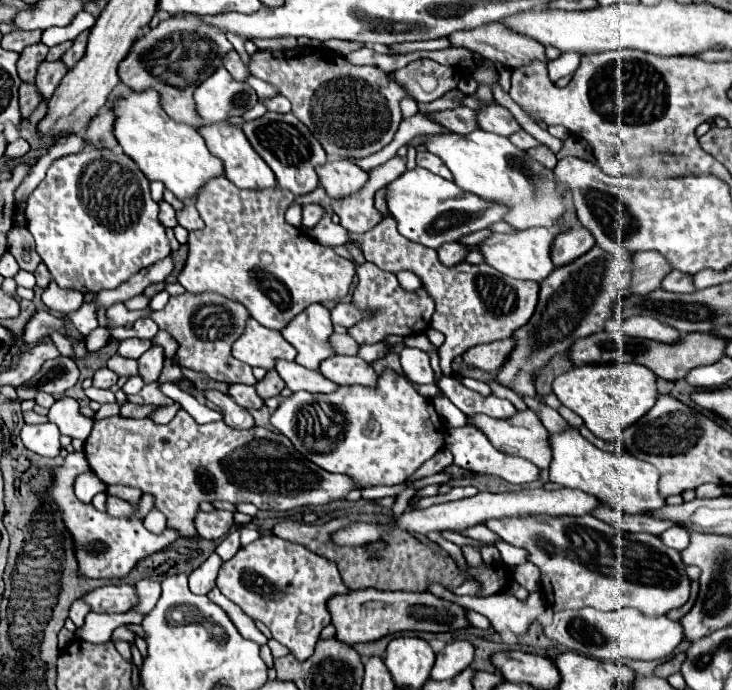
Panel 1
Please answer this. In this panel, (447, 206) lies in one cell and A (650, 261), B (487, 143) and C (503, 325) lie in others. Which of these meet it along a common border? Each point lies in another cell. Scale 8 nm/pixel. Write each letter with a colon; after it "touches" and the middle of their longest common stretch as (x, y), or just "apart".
A: apart
B: touches (482, 197)
C: touches (407, 237)

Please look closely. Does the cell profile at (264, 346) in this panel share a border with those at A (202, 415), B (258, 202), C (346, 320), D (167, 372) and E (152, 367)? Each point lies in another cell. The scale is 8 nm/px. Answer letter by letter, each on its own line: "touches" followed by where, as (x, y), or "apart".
A: apart
B: touches (264, 325)
C: apart
D: apart
E: apart

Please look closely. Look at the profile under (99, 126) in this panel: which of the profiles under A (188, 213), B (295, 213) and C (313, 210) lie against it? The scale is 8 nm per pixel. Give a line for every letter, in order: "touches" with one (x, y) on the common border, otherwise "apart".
A: apart
B: apart
C: apart

